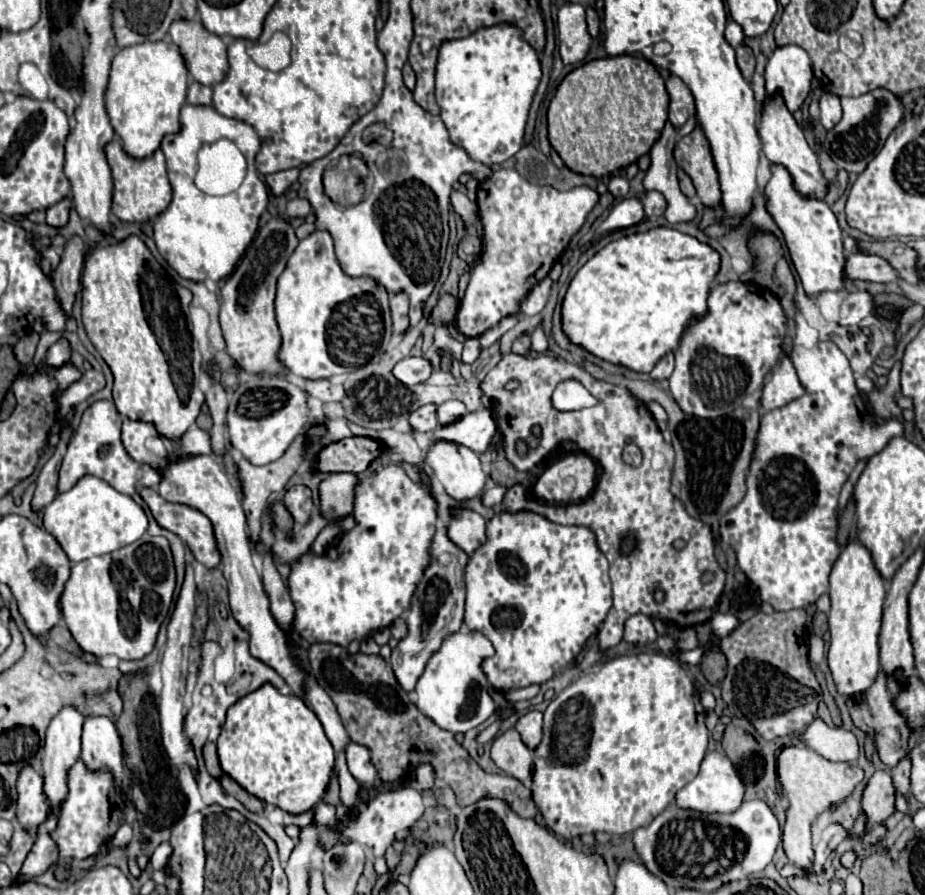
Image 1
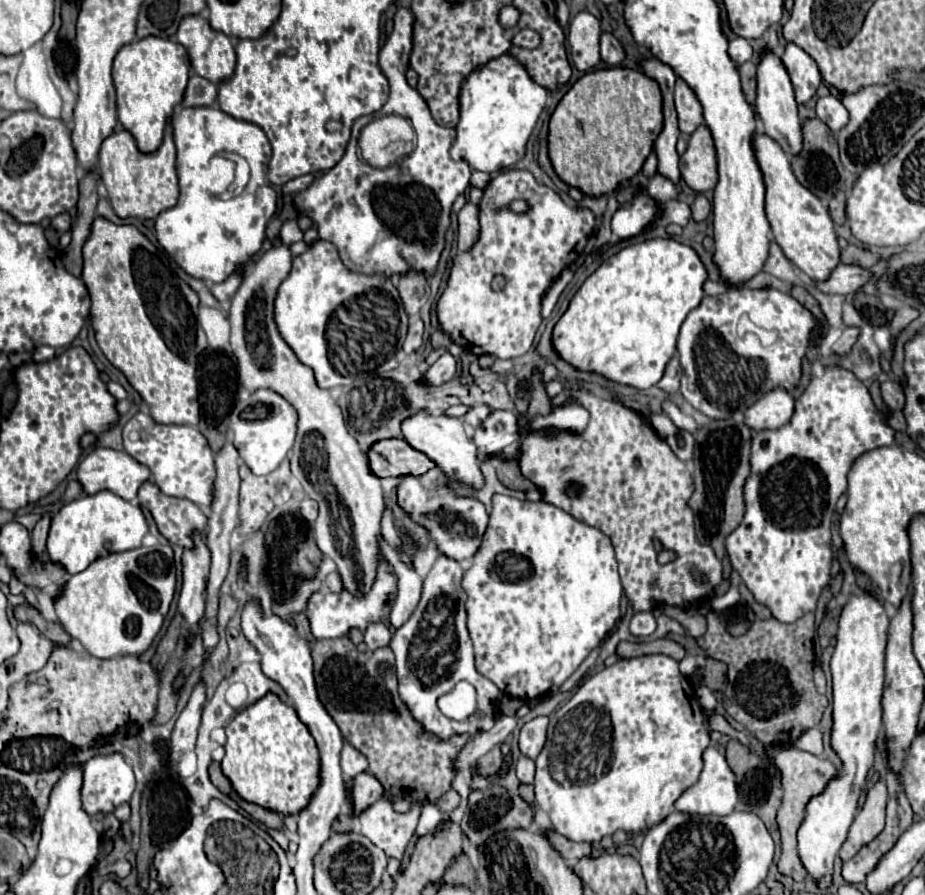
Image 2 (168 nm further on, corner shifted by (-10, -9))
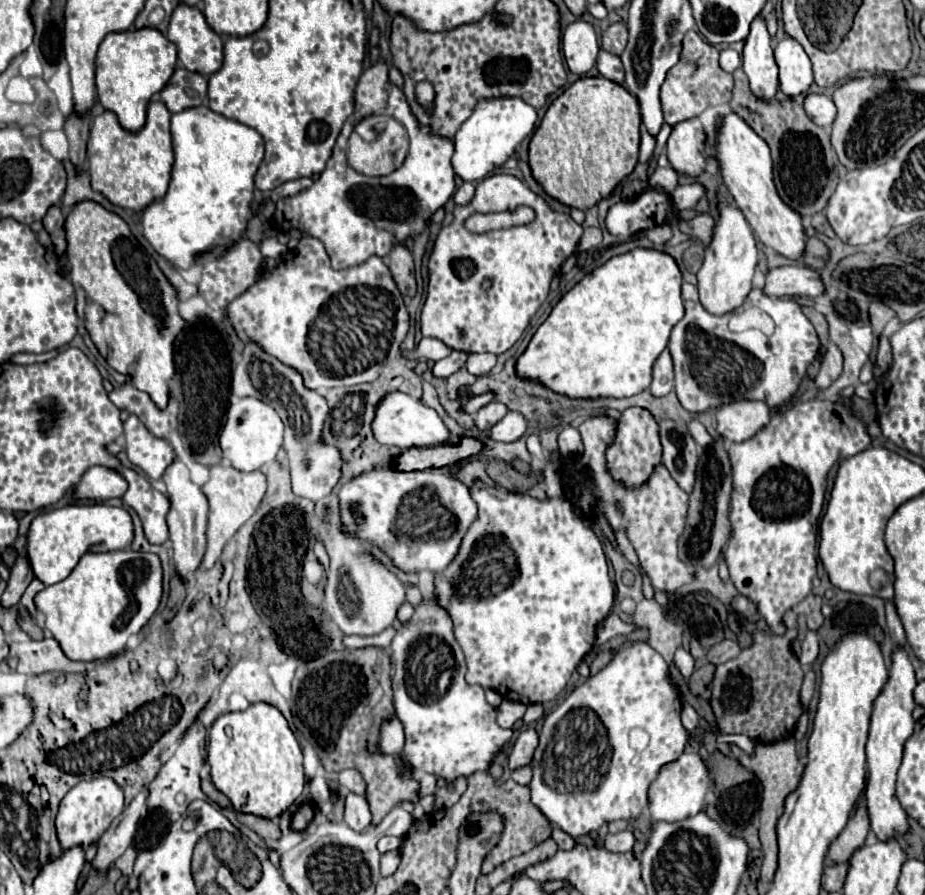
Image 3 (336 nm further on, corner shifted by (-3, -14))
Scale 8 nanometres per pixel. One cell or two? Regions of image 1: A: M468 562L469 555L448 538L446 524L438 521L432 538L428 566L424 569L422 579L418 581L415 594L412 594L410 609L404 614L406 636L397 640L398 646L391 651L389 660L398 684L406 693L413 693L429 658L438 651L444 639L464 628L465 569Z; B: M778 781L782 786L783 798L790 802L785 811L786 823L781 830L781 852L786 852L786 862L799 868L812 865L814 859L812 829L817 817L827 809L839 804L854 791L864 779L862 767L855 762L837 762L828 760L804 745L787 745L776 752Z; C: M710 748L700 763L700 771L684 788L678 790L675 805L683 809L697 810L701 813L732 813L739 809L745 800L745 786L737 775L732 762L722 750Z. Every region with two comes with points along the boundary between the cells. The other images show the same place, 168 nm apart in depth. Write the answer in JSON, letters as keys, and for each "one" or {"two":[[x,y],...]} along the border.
{"A":"one","B":"one","C":"one"}

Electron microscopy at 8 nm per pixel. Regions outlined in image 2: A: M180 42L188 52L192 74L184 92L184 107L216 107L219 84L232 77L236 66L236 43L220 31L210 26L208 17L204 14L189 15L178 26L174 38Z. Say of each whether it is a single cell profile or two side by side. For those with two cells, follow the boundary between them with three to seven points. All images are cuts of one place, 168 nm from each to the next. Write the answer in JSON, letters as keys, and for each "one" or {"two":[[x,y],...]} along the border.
{"A":{"two":[[192,73],[205,78],[218,84]]}}

